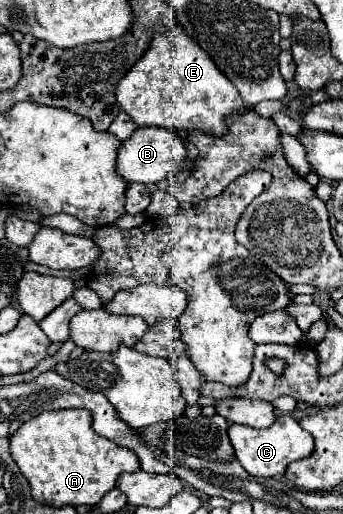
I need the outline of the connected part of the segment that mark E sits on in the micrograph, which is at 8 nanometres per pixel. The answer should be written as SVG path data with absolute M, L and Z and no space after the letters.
M175 24L167 32L157 32L147 48L147 52L139 58L135 68L119 80L115 88L115 96L119 106L133 118L137 126L161 126L167 130L203 130L207 134L225 134L225 118L243 110L249 110L251 106L243 104L239 92L235 92L233 84L225 80L225 76L215 68L215 62L207 52L195 44L185 32L181 24Z

